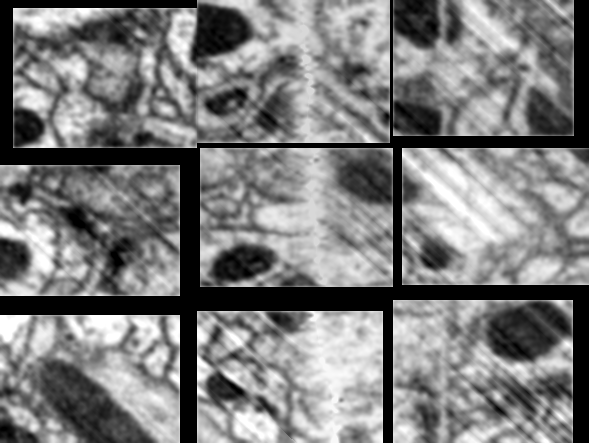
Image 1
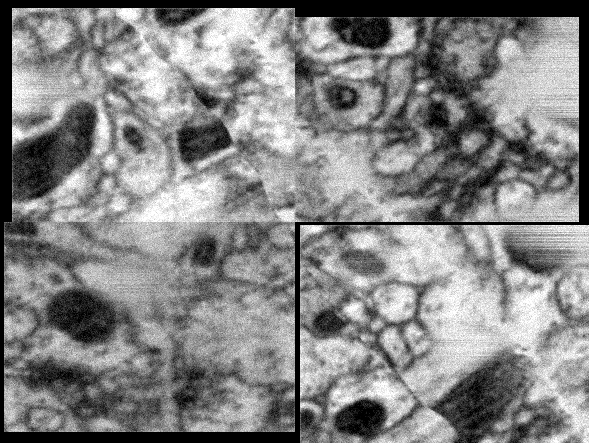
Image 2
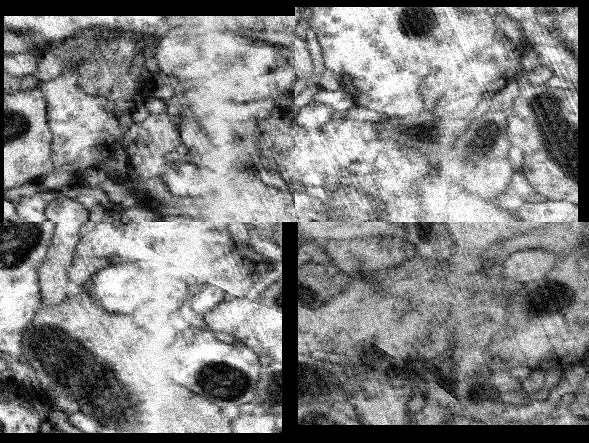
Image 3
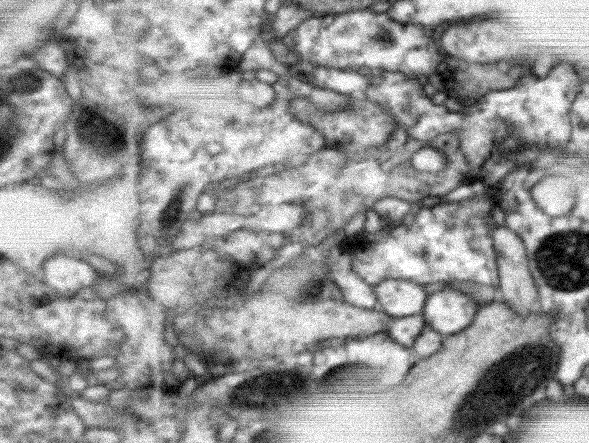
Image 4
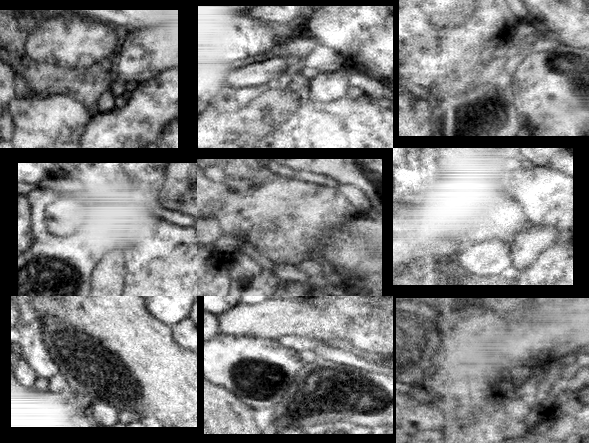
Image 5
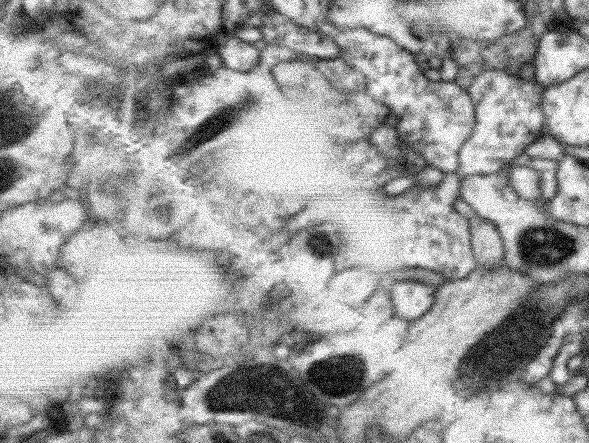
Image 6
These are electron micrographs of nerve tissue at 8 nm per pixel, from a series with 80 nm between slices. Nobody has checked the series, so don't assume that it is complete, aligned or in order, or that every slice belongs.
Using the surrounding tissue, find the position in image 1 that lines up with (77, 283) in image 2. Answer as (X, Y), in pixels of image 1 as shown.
(557, 280)

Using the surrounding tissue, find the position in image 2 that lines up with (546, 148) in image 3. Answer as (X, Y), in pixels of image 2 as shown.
(77, 153)

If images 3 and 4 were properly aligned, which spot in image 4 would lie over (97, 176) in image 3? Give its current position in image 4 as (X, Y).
(525, 155)

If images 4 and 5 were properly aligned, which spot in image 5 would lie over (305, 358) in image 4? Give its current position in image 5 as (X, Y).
(304, 356)

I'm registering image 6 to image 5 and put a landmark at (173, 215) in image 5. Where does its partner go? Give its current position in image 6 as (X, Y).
(419, 180)

